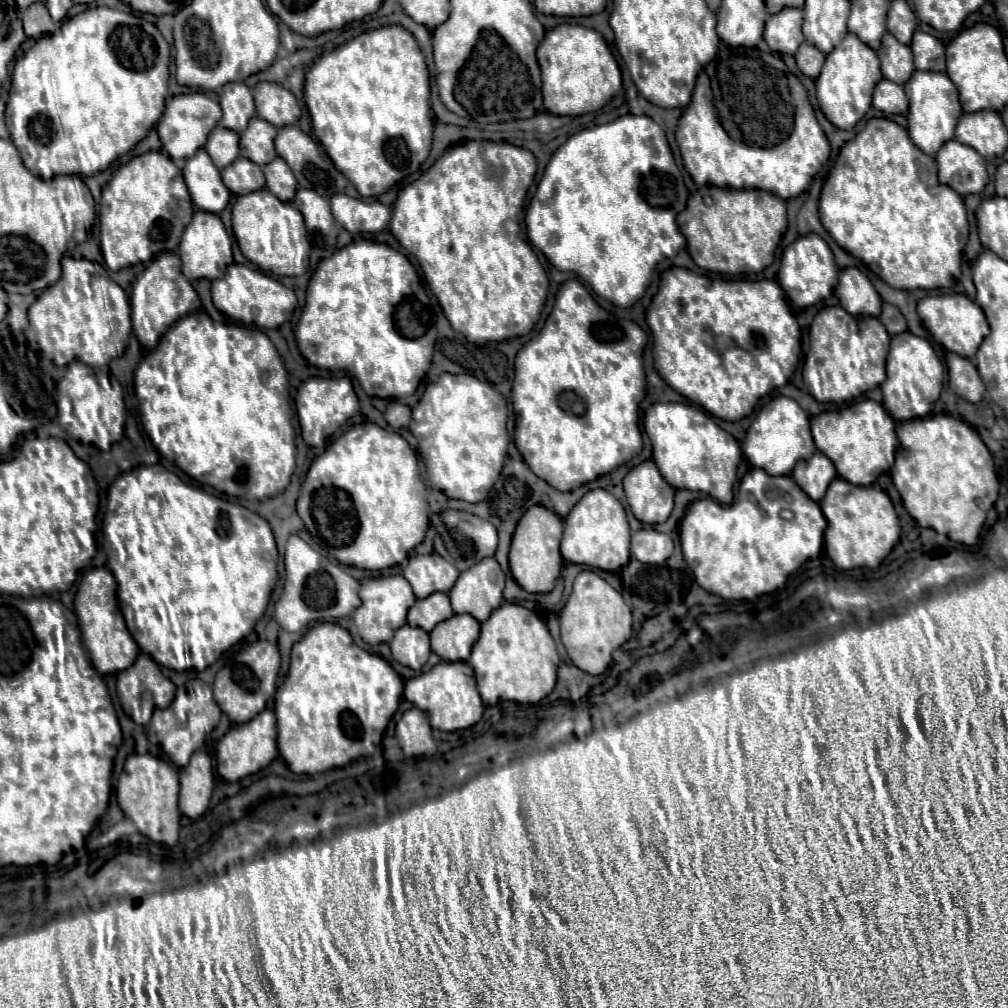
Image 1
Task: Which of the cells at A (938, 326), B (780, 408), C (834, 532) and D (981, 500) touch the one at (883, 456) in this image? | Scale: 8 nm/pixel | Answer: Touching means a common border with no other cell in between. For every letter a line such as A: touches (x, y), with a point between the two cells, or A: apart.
A: apart
B: touches (811, 434)
C: touches (854, 484)
D: touches (895, 450)

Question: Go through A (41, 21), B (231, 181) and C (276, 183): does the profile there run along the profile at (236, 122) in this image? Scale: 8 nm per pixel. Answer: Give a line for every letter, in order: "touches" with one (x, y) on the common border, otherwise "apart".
A: apart
B: apart
C: apart

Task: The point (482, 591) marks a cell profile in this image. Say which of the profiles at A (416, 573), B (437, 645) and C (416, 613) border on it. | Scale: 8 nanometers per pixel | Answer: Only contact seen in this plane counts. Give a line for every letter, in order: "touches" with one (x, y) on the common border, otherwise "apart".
A: touches (454, 583)
B: touches (469, 615)
C: touches (450, 603)

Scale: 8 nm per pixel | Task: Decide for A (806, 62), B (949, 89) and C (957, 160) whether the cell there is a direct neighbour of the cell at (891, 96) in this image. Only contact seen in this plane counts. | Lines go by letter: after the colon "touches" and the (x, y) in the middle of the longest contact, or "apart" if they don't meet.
A: apart
B: touches (906, 98)
C: apart

